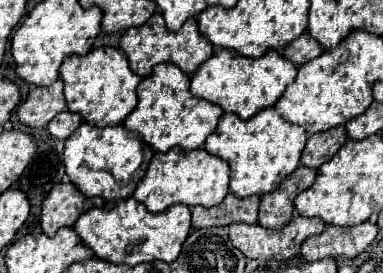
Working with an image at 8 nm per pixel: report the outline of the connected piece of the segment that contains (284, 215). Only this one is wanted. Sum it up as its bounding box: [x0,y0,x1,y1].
[259,166,315,230]

